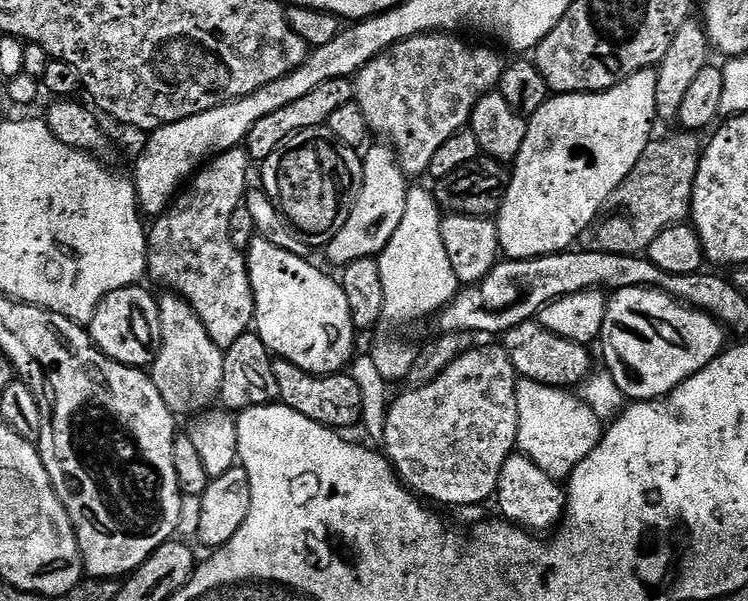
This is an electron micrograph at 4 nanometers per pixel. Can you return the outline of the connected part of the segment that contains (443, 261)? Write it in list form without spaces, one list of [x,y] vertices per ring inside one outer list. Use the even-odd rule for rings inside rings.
[[[409,187],[406,198],[406,214],[402,214],[402,222],[398,222],[398,230],[394,230],[394,238],[384,247],[378,259],[382,270],[382,294],[386,294],[384,303],[384,320],[393,320],[396,324],[408,324],[411,320],[420,320],[423,316],[439,313],[448,305],[462,285],[454,274],[454,266],[450,266],[450,258],[446,258],[446,246],[442,242],[440,221],[442,209],[436,203],[435,195],[424,188]]]

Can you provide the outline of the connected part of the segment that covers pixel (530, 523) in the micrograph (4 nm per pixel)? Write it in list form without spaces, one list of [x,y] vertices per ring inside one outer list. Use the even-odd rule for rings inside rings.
[[[514,454],[502,462],[502,474],[498,474],[494,504],[500,507],[499,515],[507,523],[533,534],[544,534],[540,532],[551,533],[563,521],[568,497],[561,481],[542,474],[542,470],[538,470],[538,466],[534,466],[528,456]]]

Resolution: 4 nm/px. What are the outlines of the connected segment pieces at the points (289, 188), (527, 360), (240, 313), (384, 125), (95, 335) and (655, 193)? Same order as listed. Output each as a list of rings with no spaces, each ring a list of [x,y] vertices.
[[[326,126],[302,130],[283,140],[274,154],[265,158],[262,168],[262,190],[296,237],[314,250],[323,249],[346,226],[364,177],[361,153],[338,142]]]
[[[535,319],[522,322],[503,333],[502,346],[519,379],[533,380],[551,388],[575,389],[583,384],[594,368],[592,356],[585,345],[546,330]]]
[[[243,147],[212,157],[173,199],[168,211],[155,217],[147,229],[147,275],[181,296],[202,318],[206,334],[225,350],[250,331],[256,319],[248,261],[230,242],[231,215],[242,205],[249,187],[248,164],[250,157]]]
[[[426,32],[422,36],[403,40],[393,48],[387,48],[382,55],[375,56],[354,77],[354,102],[362,106],[369,129],[375,135],[377,132],[389,140],[385,141],[394,149],[400,169],[409,178],[423,177],[434,159],[434,153],[453,134],[469,127],[478,98],[493,91],[504,73],[506,60],[494,49],[483,48],[480,44],[467,44],[460,39],[464,38],[447,32]]]
[[[144,286],[114,290],[114,294],[107,296],[98,306],[98,310],[94,310],[90,335],[93,344],[100,352],[114,362],[131,368],[147,369],[156,360],[162,342],[160,306],[157,297],[155,295],[152,297]]]
[[[680,130],[677,133],[677,136],[668,136],[665,140],[653,139],[652,143],[646,146],[646,150],[642,150],[642,158],[638,158],[634,170],[630,170],[630,174],[616,187],[614,194],[606,198],[594,222],[590,222],[586,230],[582,230],[578,244],[583,251],[638,256],[647,253],[650,242],[654,242],[654,238],[658,238],[662,230],[670,230],[670,226],[685,223],[691,217],[692,195],[702,155],[702,140],[694,132]]]

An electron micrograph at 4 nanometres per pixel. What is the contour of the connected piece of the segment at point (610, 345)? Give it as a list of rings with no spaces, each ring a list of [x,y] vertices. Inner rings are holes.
[[[617,288],[607,297],[607,302],[608,309],[598,341],[599,347],[604,347],[603,367],[629,401],[665,399],[682,382],[686,382],[686,378],[710,366],[710,362],[717,360],[725,351],[724,325],[658,288]]]

